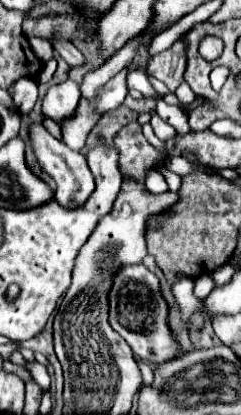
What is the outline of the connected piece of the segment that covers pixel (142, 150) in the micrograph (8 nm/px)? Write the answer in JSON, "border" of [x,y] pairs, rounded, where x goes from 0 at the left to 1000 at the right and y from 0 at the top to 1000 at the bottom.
{"border":[[[577,296],[519,301],[485,330],[477,354],[494,364],[494,407],[519,427],[560,427],[593,441],[602,412],[627,407],[660,388],[660,369],[602,335]]]}

